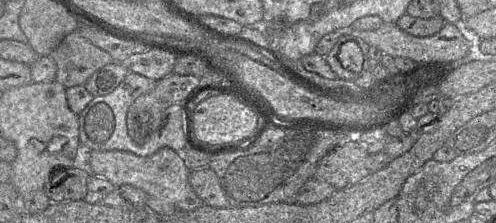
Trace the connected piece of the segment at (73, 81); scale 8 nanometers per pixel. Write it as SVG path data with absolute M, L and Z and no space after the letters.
M77 31L68 34L49 56L57 65L55 81L65 88L84 85L96 71L113 62L109 53L93 45Z

